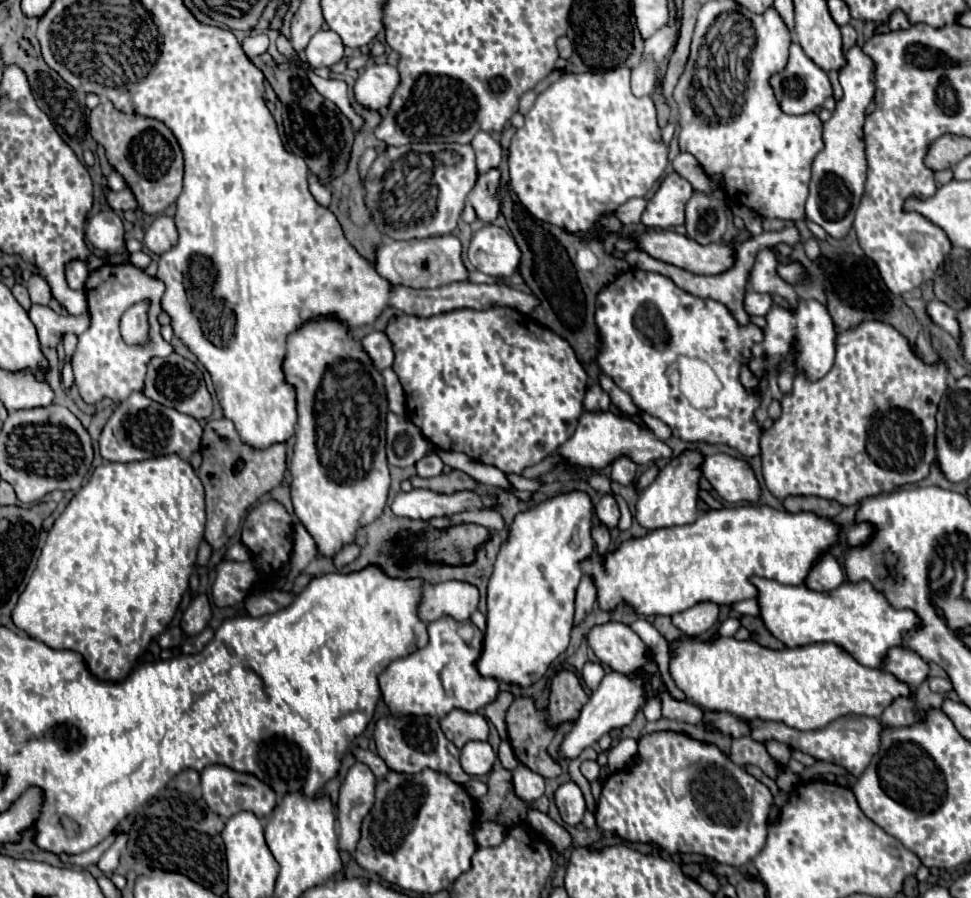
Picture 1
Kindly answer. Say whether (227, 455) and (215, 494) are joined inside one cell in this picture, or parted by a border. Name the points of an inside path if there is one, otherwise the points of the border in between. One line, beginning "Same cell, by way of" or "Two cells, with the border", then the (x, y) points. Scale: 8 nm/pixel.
Same cell, by way of (225, 475)

